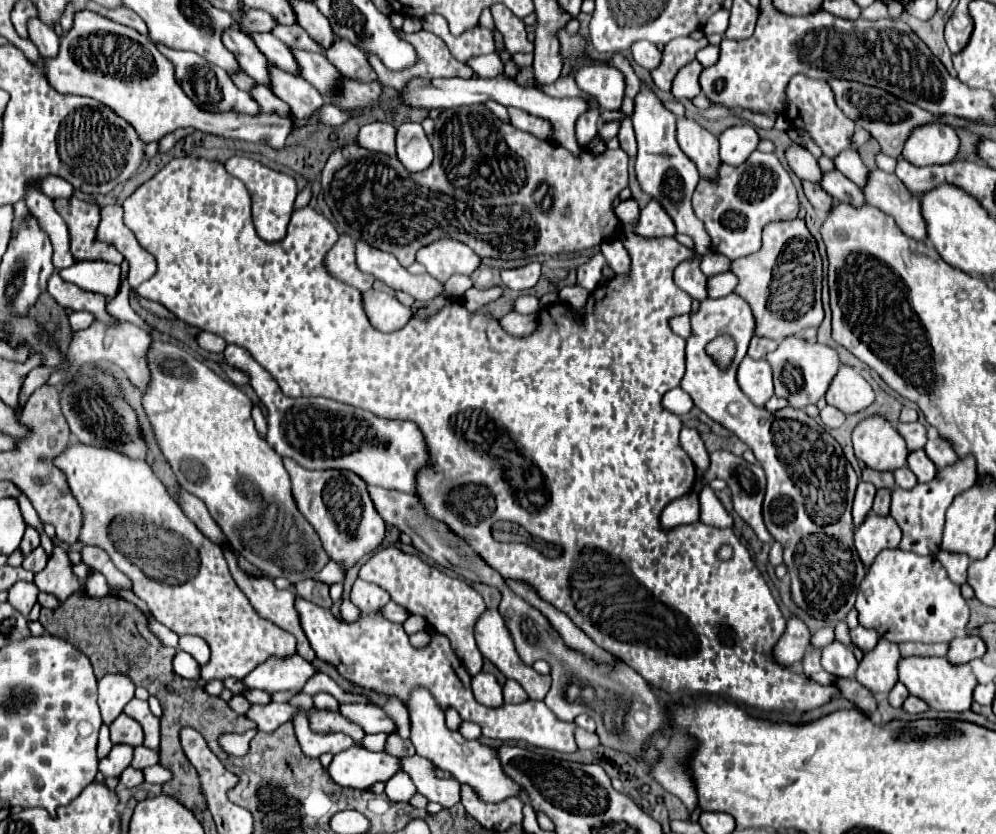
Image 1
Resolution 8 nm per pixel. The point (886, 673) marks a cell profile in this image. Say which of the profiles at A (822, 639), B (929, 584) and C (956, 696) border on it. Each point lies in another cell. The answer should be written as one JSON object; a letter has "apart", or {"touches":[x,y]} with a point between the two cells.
{"A":"apart","B":{"touches":[889,640]},"C":{"touches":[897,667]}}

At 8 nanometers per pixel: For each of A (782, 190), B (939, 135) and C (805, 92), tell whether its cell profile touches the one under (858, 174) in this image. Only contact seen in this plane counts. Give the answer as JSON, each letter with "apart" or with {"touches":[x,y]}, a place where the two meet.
{"A":"apart","B":"apart","C":{"touches":[843,150]}}

